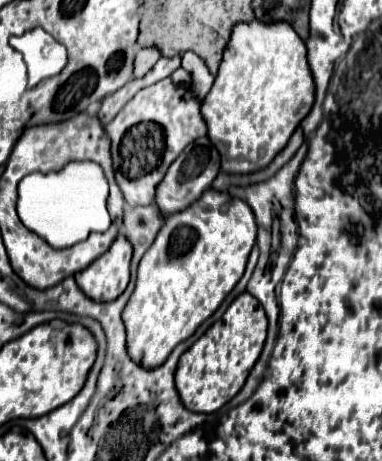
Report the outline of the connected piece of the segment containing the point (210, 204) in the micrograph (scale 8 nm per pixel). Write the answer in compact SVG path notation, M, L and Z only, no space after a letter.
M207 189L187 209L165 217L157 239L139 263L137 287L123 309L127 351L137 363L149 369L161 365L175 345L191 337L215 313L243 277L255 237L257 225L251 207L217 189Z

